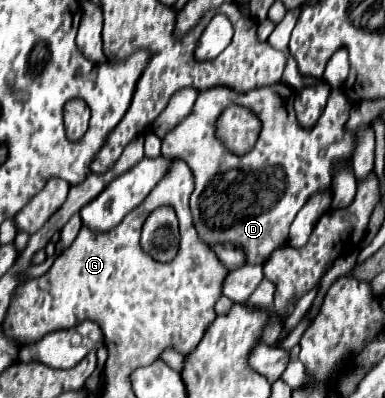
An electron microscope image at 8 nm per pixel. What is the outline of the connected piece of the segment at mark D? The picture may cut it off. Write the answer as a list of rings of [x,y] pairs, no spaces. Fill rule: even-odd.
[[[279,82],[239,94],[227,86],[199,92],[191,114],[165,134],[161,154],[167,160],[181,158],[195,176],[191,214],[199,238],[209,244],[235,244],[245,254],[245,264],[263,264],[269,254],[287,242],[289,226],[307,198],[331,186],[333,164],[351,158],[355,138],[345,130],[351,102],[341,90],[331,90],[325,112],[313,128],[301,128],[293,110],[295,92]],[[232,104],[245,106],[261,118],[261,134],[255,148],[243,156],[231,154],[213,132],[217,116]]]

